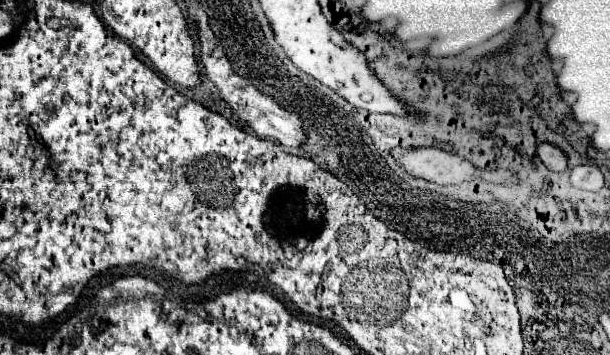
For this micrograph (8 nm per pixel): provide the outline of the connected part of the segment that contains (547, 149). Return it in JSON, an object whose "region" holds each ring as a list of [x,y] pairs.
{"region":[[[536,142],[536,154],[542,160],[542,164],[552,172],[564,172],[568,168],[568,156],[550,142]]]}

